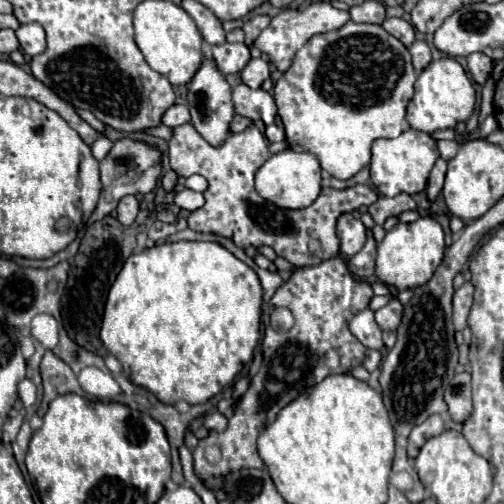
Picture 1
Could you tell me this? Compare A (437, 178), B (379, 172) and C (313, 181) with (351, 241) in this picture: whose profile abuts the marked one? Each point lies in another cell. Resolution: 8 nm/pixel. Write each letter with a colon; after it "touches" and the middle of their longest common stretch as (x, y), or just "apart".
A: apart
B: apart
C: apart

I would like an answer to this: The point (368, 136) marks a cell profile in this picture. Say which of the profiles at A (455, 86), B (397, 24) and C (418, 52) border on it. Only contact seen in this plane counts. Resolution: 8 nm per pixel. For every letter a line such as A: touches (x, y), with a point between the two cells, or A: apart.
A: touches (409, 101)
B: touches (394, 36)
C: touches (412, 62)

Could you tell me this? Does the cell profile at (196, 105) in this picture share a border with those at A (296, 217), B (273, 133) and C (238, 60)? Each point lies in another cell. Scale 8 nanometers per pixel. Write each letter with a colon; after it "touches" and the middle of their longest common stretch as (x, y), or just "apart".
A: touches (206, 138)
B: apart
C: touches (217, 67)

